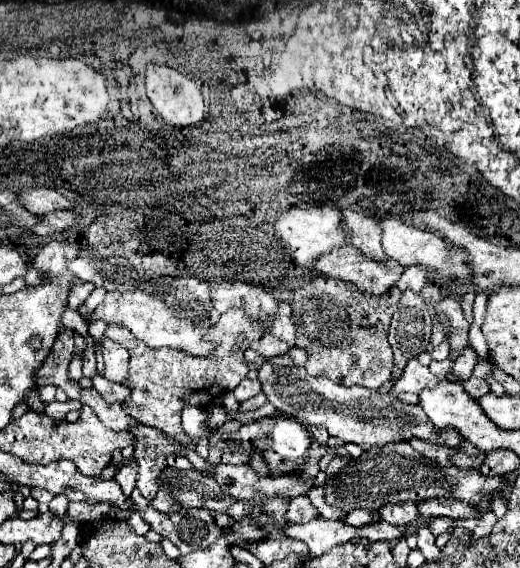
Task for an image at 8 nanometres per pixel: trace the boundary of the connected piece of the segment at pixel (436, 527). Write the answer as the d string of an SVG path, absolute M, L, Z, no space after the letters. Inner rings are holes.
M432 517L430 519L430 529L436 537L443 533L452 533L454 521L448 517Z

